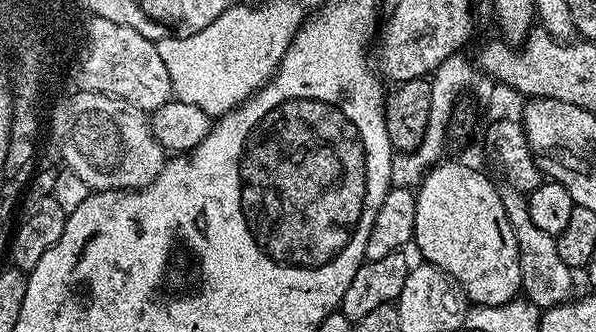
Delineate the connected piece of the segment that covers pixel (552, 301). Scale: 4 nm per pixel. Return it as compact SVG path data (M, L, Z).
M505 187L501 189L501 198L511 227L517 230L517 246L521 256L521 288L524 296L542 311L565 304L574 296L573 277L575 273L567 267L567 263L563 263L555 238L547 231L539 231L539 227L531 223L526 194L520 193L517 189Z

